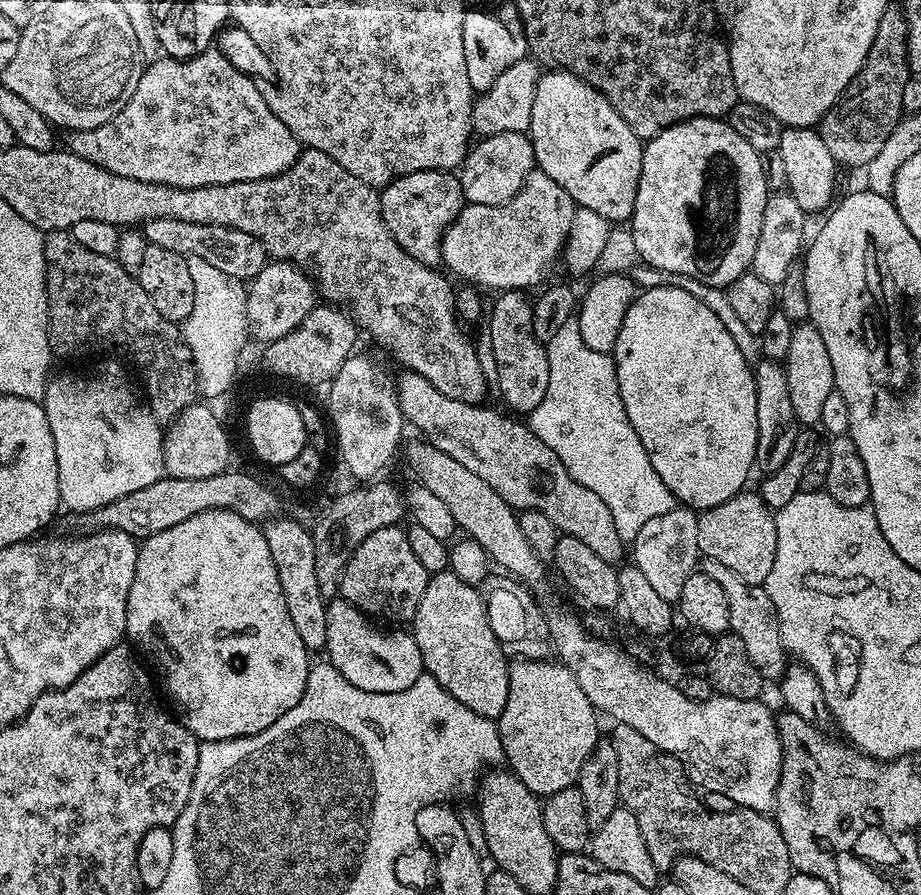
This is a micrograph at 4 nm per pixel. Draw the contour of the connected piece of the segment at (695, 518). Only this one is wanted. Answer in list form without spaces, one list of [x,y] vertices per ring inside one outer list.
[[[677,506],[659,518],[650,518],[642,530],[638,530],[630,544],[630,560],[644,577],[650,581],[652,589],[663,600],[679,601],[686,578],[697,571],[702,557],[698,546],[699,515],[693,509]]]

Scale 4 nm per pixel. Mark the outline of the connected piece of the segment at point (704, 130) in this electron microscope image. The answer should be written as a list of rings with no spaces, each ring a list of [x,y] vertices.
[[[695,116],[692,120],[684,120],[647,141],[630,221],[640,260],[650,266],[658,266],[658,270],[698,278],[698,282],[722,289],[727,289],[742,273],[749,271],[754,246],[758,246],[758,233],[762,230],[762,210],[766,210],[770,195],[759,158],[760,153],[731,128],[727,119],[715,116]]]

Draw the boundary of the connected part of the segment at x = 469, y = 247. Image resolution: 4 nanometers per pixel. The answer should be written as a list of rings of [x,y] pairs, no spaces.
[[[534,170],[526,178],[522,190],[517,196],[510,198],[510,202],[498,206],[465,203],[464,209],[444,235],[443,267],[453,277],[465,276],[469,285],[479,286],[481,289],[496,288],[495,290],[500,292],[515,292],[529,290],[528,288],[534,287],[535,284],[543,285],[544,275],[551,270],[552,263],[561,259],[577,207],[570,194],[566,194],[566,190],[562,190],[562,186],[558,186],[558,182],[550,178],[550,174]]]

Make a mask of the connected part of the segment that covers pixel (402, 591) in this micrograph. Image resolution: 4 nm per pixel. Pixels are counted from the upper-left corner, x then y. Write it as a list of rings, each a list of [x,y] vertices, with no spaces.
[[[403,527],[379,528],[354,550],[350,562],[346,562],[339,595],[369,618],[404,626],[414,618],[418,602],[422,602],[422,594],[426,594],[429,575],[426,566],[414,555]]]

